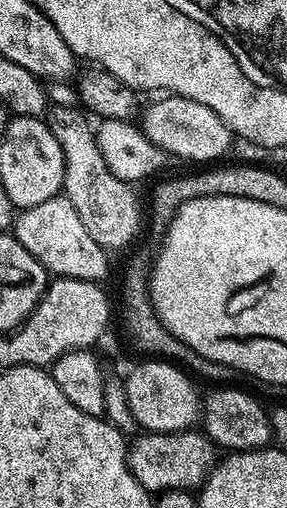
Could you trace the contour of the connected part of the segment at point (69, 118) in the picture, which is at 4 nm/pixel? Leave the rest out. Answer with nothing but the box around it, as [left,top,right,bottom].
[48,106,144,252]

